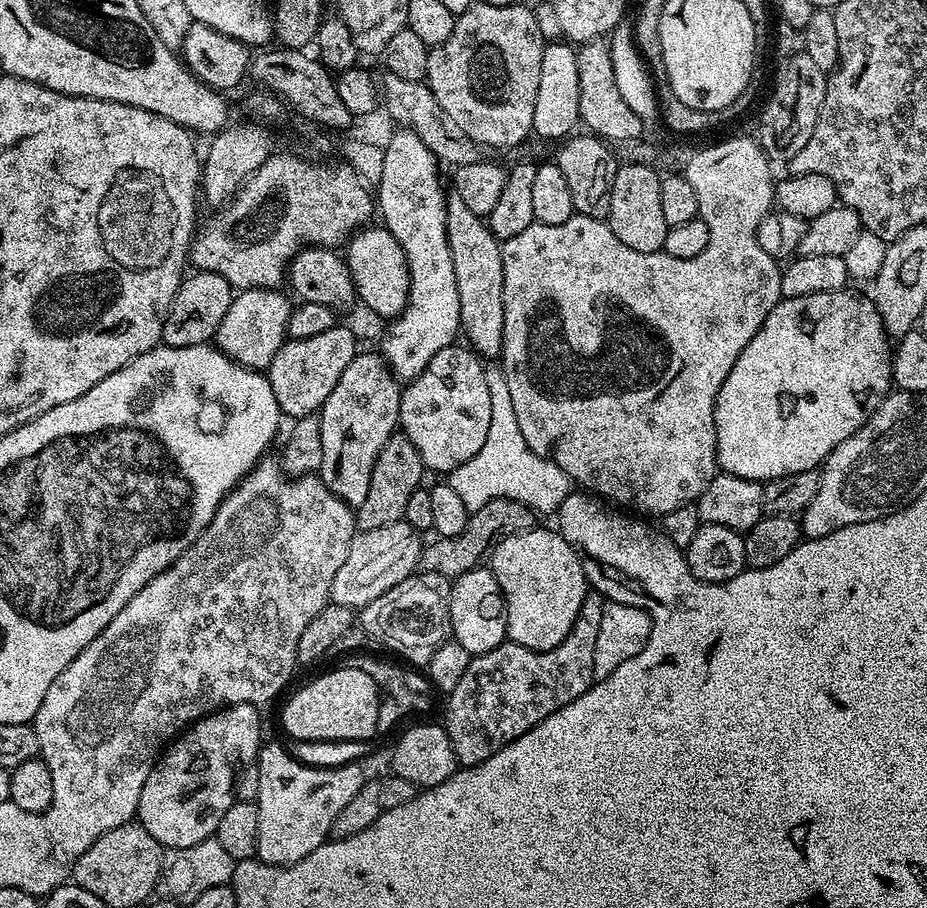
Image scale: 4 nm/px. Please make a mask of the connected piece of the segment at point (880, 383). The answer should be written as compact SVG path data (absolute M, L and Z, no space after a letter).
M852 291L780 299L758 334L750 338L746 350L738 354L738 362L726 374L714 406L716 463L723 471L767 482L786 474L819 469L828 455L857 432L889 395L893 387L893 345L875 302Z

